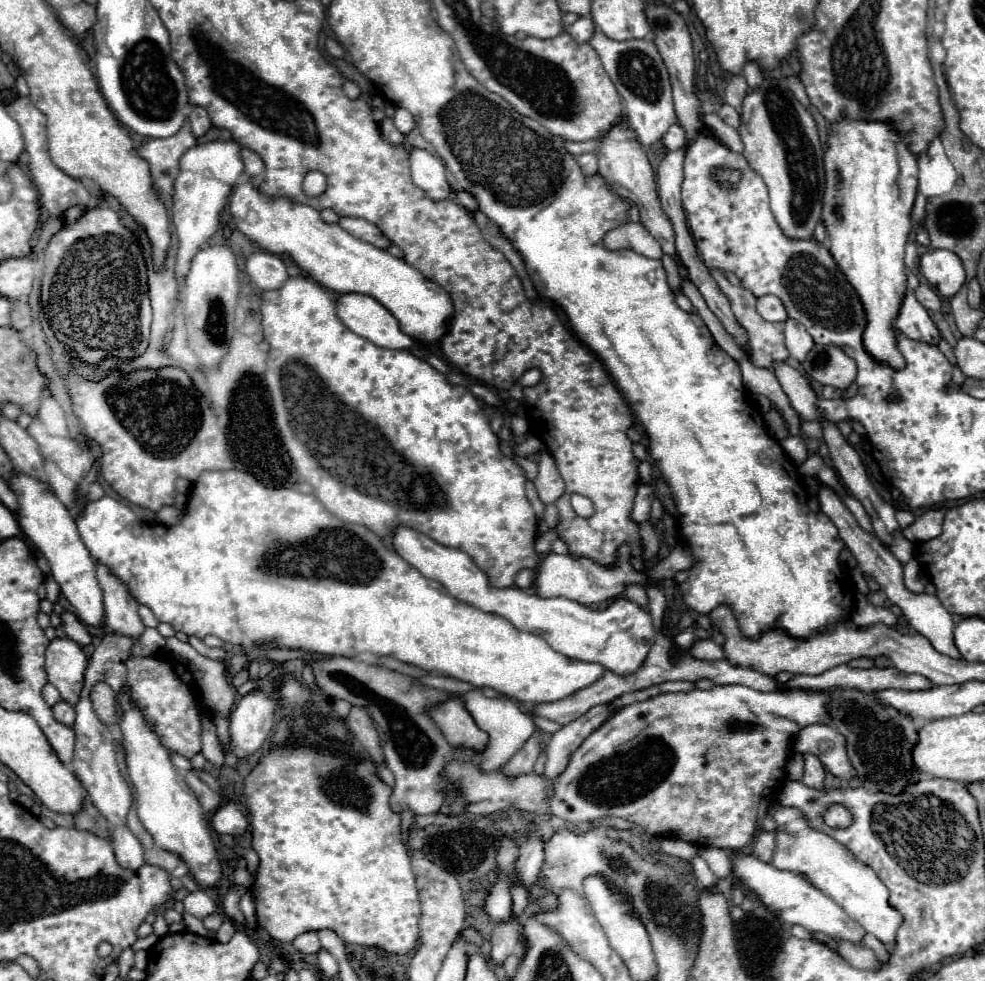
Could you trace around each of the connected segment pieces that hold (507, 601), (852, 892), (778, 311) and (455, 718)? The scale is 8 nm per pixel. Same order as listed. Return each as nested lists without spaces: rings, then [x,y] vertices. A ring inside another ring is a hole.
[[[397,527],[393,545],[397,553],[415,569],[421,571],[427,579],[435,579],[447,587],[447,591],[473,607],[479,607],[487,613],[497,613],[511,621],[517,629],[541,635],[555,651],[587,663],[599,663],[607,671],[615,675],[631,675],[635,673],[655,639],[655,629],[651,623],[651,615],[643,611],[637,603],[619,597],[607,609],[595,611],[581,603],[573,603],[569,599],[541,599],[539,595],[531,595],[519,587],[495,589],[489,585],[487,575],[471,561],[463,551],[445,547],[423,533],[417,533],[409,527]]]
[[[777,803],[769,809],[769,815],[777,823],[775,827],[777,843],[775,843],[775,853],[771,863],[777,869],[803,875],[809,883],[813,883],[813,887],[817,887],[839,907],[843,907],[853,921],[861,923],[861,927],[867,933],[875,935],[885,945],[893,945],[895,933],[903,923],[903,915],[889,903],[889,889],[881,883],[877,873],[869,865],[855,859],[853,853],[843,843],[835,841],[823,831],[813,829],[809,819],[799,809]]]
[[[763,295],[757,299],[757,311],[765,321],[787,321],[787,311],[775,295]]]
[[[451,697],[449,701],[429,709],[431,719],[441,727],[443,735],[455,747],[471,747],[483,751],[487,745],[487,735],[473,723],[473,717],[465,711],[461,699]]]

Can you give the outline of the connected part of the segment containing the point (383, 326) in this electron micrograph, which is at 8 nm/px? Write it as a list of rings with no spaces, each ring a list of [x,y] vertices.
[[[345,293],[337,297],[337,315],[353,333],[387,349],[415,349],[423,347],[405,335],[397,319],[373,297],[361,293]]]

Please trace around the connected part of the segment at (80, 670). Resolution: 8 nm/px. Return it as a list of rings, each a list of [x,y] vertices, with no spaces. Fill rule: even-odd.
[[[53,639],[45,653],[45,671],[49,683],[55,685],[65,703],[77,703],[83,689],[83,675],[87,669],[87,655],[71,639]]]

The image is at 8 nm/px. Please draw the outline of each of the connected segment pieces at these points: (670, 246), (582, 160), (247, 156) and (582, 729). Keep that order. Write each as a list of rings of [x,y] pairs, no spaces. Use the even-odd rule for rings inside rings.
[[[621,119],[603,139],[599,145],[599,175],[607,181],[607,185],[625,201],[633,201],[639,207],[639,215],[641,215],[641,225],[661,243],[663,253],[671,255],[677,259],[677,251],[675,251],[675,233],[673,233],[673,225],[669,223],[667,215],[661,209],[659,197],[655,193],[655,175],[653,169],[649,165],[645,147],[639,143],[637,135],[633,133],[631,125],[627,123],[627,119]]]
[[[585,153],[585,155],[577,157],[577,163],[585,171],[585,175],[593,175],[595,167],[597,167],[597,157],[593,153]]]
[[[243,149],[241,159],[243,159],[243,165],[245,165],[245,175],[257,177],[257,175],[261,175],[265,171],[265,165],[263,165],[261,157],[257,153],[253,153],[251,149]]]
[[[597,705],[593,709],[589,709],[585,715],[581,715],[579,719],[575,719],[573,723],[561,727],[561,731],[557,731],[549,745],[545,747],[545,755],[547,755],[547,763],[545,763],[545,777],[549,781],[555,781],[557,775],[561,775],[561,771],[565,771],[565,767],[569,765],[569,759],[573,755],[573,751],[589,737],[589,733],[593,733],[597,727],[601,727],[601,723],[605,723],[605,719],[611,715],[611,705]]]

